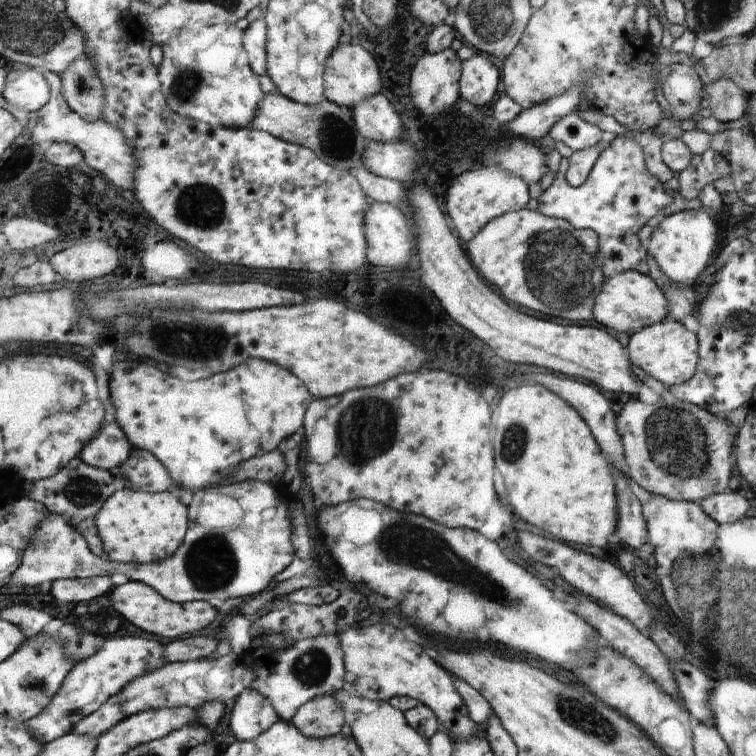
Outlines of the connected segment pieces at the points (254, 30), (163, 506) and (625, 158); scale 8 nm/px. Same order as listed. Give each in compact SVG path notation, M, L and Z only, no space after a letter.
M264 16L252 22L244 31L245 48L247 56L251 60L251 68L258 76L267 75L269 68L267 65L267 22Z
M119 488L107 498L97 523L104 539L104 552L110 561L154 563L171 557L188 530L186 506L168 491L147 493Z
M618 135L608 146L600 153L596 159L588 178L577 187L570 186L566 180L566 171L569 165L569 158L562 157L557 174L555 174L553 184L546 191L540 193L537 211L547 217L556 217L570 222L577 229L590 229L597 232L599 236L599 248L603 254L604 272L608 277L620 275L626 271L638 271L644 275L649 274L649 270L644 266L646 262L646 250L642 248L638 240L638 230L646 226L650 218L658 215L658 210L672 202L672 198L664 192L664 186L654 178L642 158L640 146L631 138Z

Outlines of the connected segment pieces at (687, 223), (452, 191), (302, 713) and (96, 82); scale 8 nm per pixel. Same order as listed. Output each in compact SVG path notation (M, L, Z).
M688 209L669 215L659 222L659 228L651 234L646 247L672 284L683 286L683 282L694 280L708 266L708 260L716 250L716 240L716 224L704 209Z
M483 167L468 170L460 178L456 178L448 189L445 199L448 214L452 216L453 227L465 243L470 243L490 219L526 208L530 199L530 186L523 178L502 168Z
M336 695L317 696L304 703L292 718L304 736L313 739L328 738L344 732L346 717Z
M91 57L78 58L64 74L64 96L68 98L68 104L74 112L84 116L85 120L92 123L101 121L104 118L104 80L98 76L98 66L94 64Z

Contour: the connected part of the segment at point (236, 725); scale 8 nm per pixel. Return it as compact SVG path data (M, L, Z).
M244 689L231 711L230 728L238 741L249 741L258 738L279 720L273 704L261 692Z

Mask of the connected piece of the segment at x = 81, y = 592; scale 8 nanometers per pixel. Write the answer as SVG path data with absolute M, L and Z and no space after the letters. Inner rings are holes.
M109 576L87 579L60 579L52 584L52 595L57 602L92 602L96 598L106 598L112 588Z

